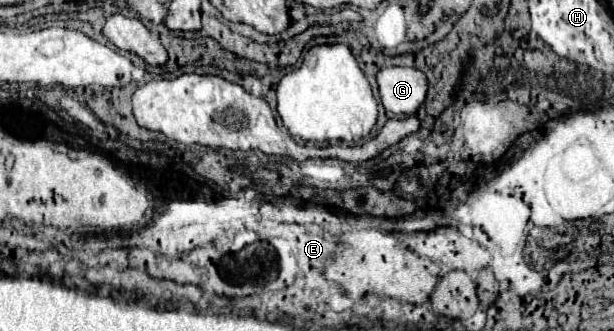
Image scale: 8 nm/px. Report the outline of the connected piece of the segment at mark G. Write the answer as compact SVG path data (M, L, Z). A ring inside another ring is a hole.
M385 67L377 73L381 103L395 115L411 115L425 101L427 77L415 67Z

